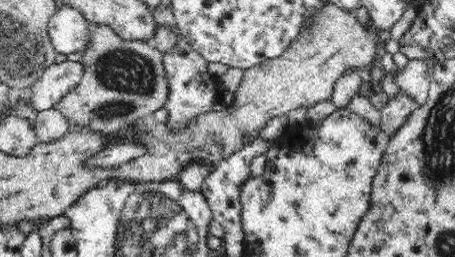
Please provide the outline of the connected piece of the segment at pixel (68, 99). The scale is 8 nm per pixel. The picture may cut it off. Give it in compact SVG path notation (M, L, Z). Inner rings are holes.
M109 26L89 27L87 47L82 64L81 81L52 109L59 111L72 126L84 127L113 117L123 117L123 123L137 120L164 108L168 99L168 85L162 62L163 53L143 40L124 40Z

